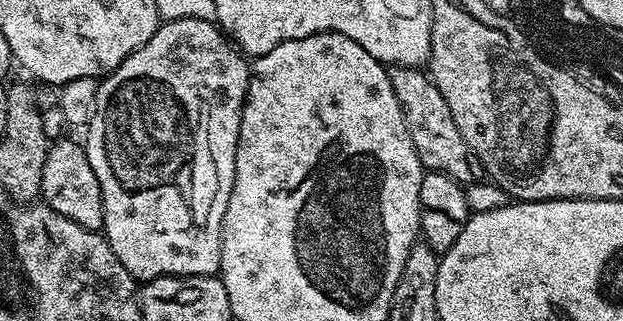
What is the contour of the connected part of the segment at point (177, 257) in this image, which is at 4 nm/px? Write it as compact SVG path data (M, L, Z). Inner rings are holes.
M195 17L184 19L163 20L157 31L120 67L116 67L111 73L106 74L98 83L98 94L96 95L96 115L90 120L85 130L86 138L84 144L88 163L92 163L92 171L96 171L96 179L100 183L102 192L102 229L108 244L124 263L134 280L145 283L161 277L209 277L218 273L220 267L220 247L222 246L222 220L224 211L228 207L228 195L232 195L234 176L236 175L236 147L240 135L240 115L246 102L246 92L250 82L251 66L246 65L247 58L228 40L225 33L213 20L205 21Z

